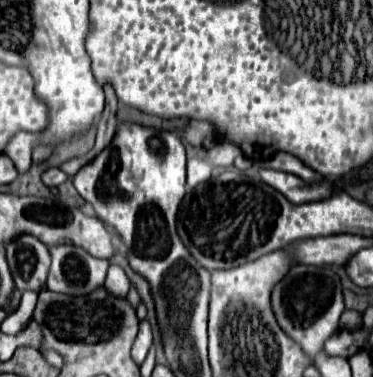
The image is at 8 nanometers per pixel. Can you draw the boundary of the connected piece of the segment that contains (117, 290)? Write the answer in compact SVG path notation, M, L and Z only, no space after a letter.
M110 266L108 278L106 278L106 288L110 288L110 294L112 294L112 296L116 296L116 298L126 298L126 296L128 296L128 290L130 290L130 285L122 268Z

